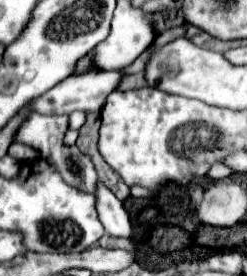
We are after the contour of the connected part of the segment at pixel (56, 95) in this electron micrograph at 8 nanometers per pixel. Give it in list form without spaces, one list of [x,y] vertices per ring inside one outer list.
[[[101,71],[101,73],[87,73],[79,77],[67,77],[55,89],[49,89],[43,97],[37,97],[33,105],[37,105],[37,111],[43,115],[71,115],[73,111],[91,111],[91,109],[101,109],[107,95],[115,89],[119,83],[119,77],[123,77],[117,71]]]

